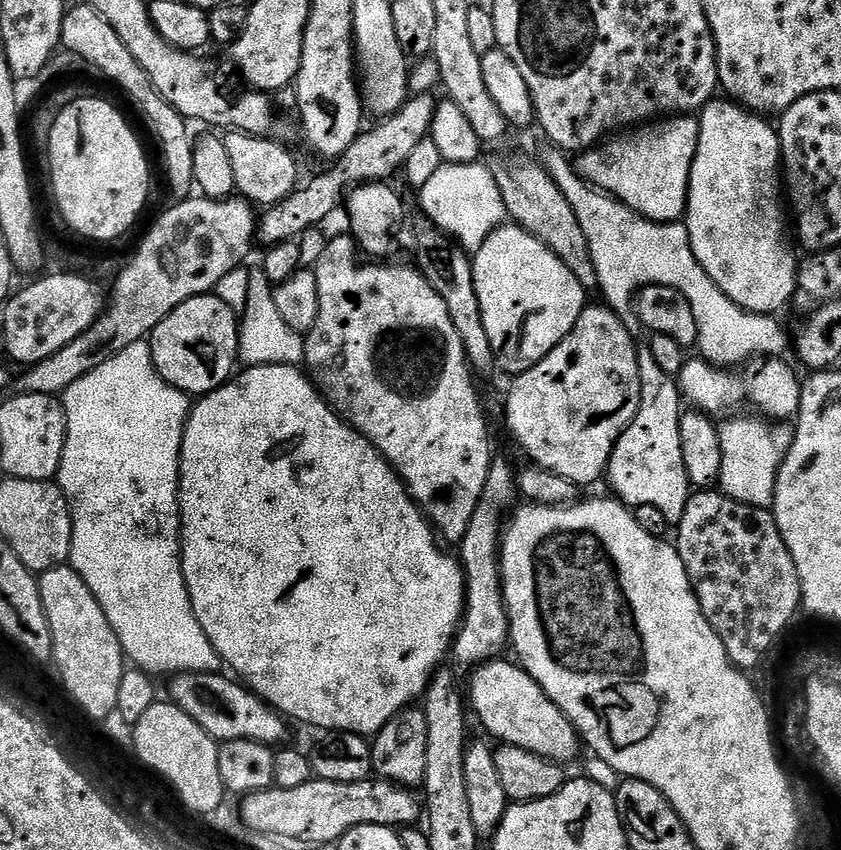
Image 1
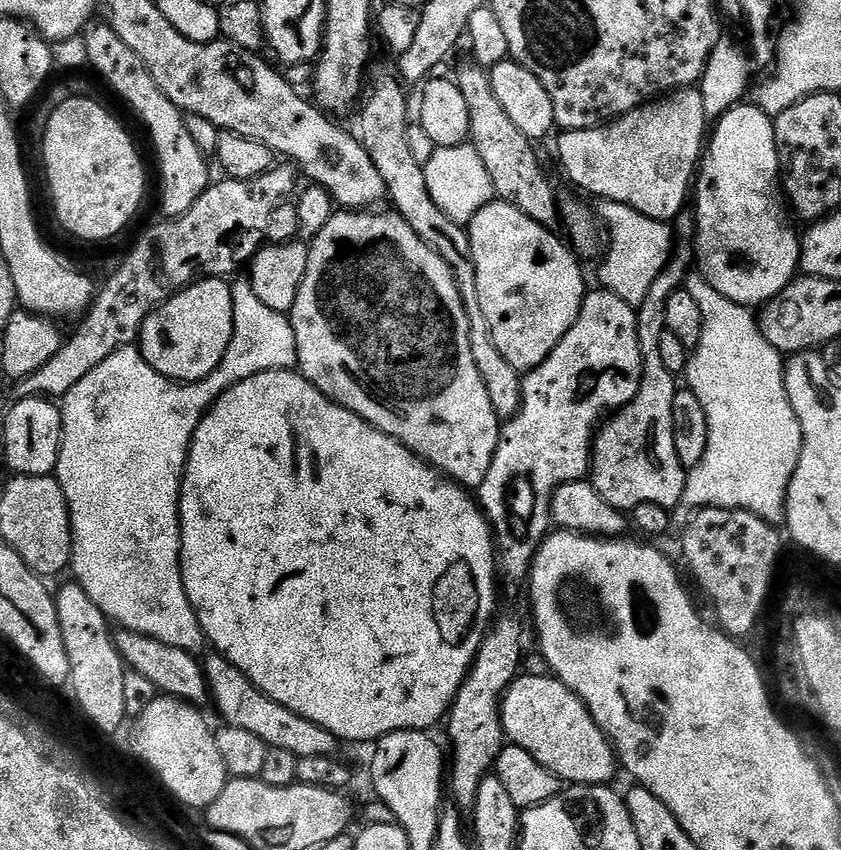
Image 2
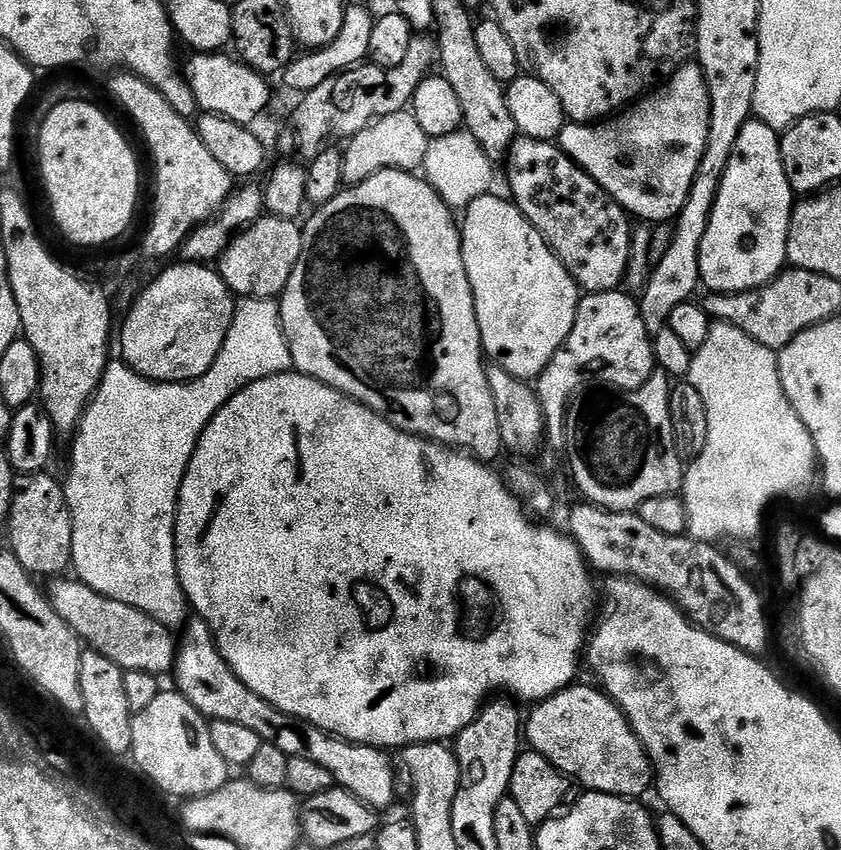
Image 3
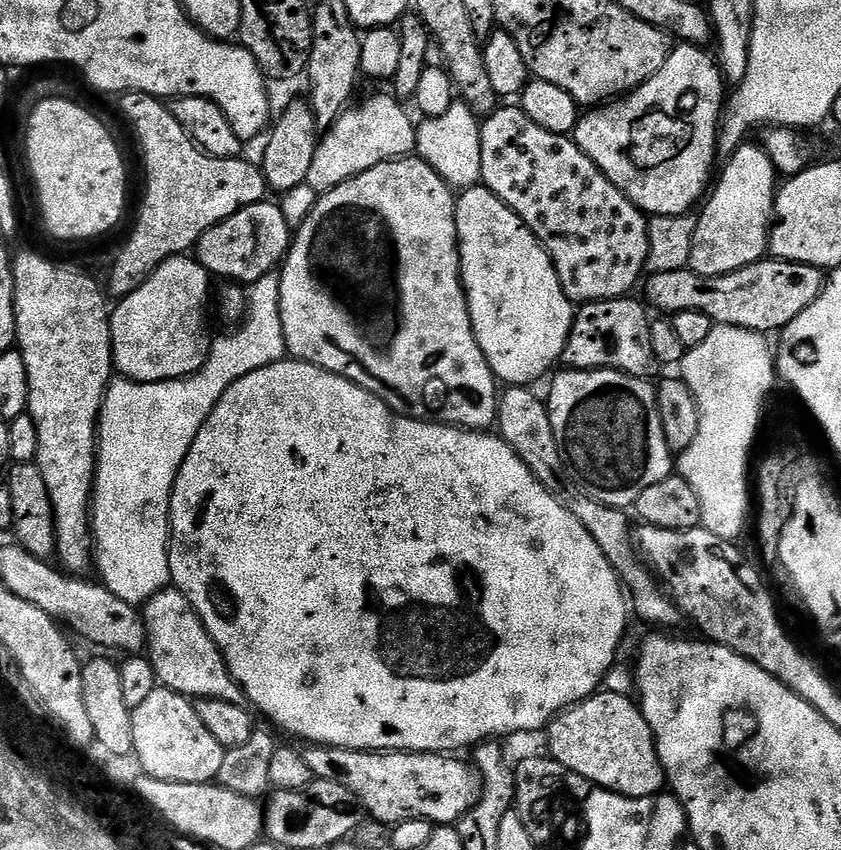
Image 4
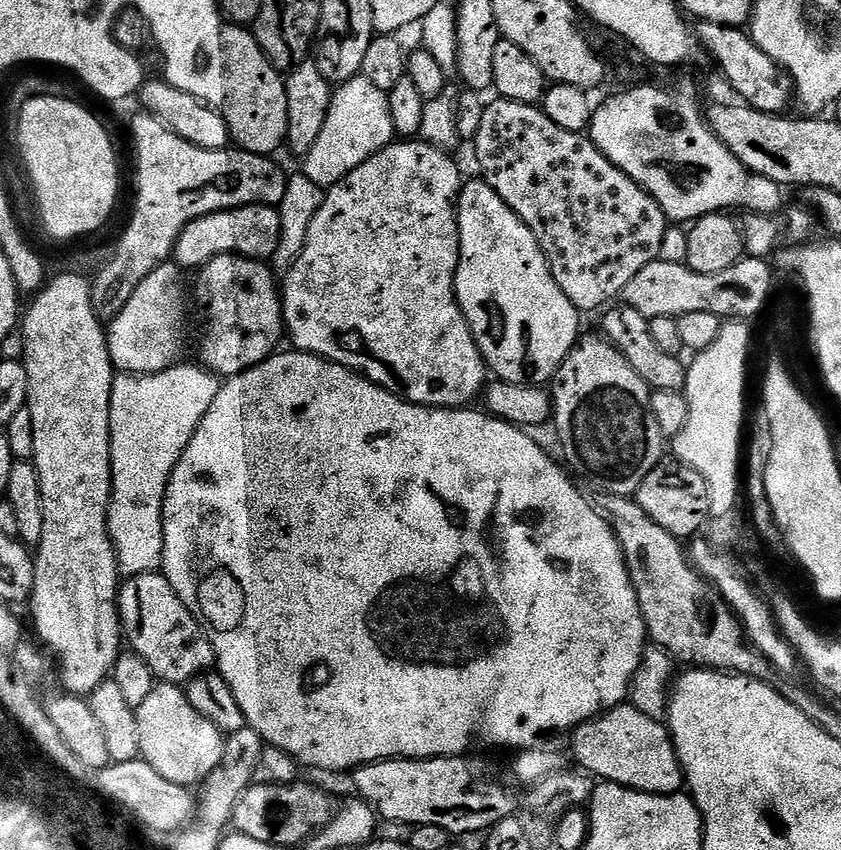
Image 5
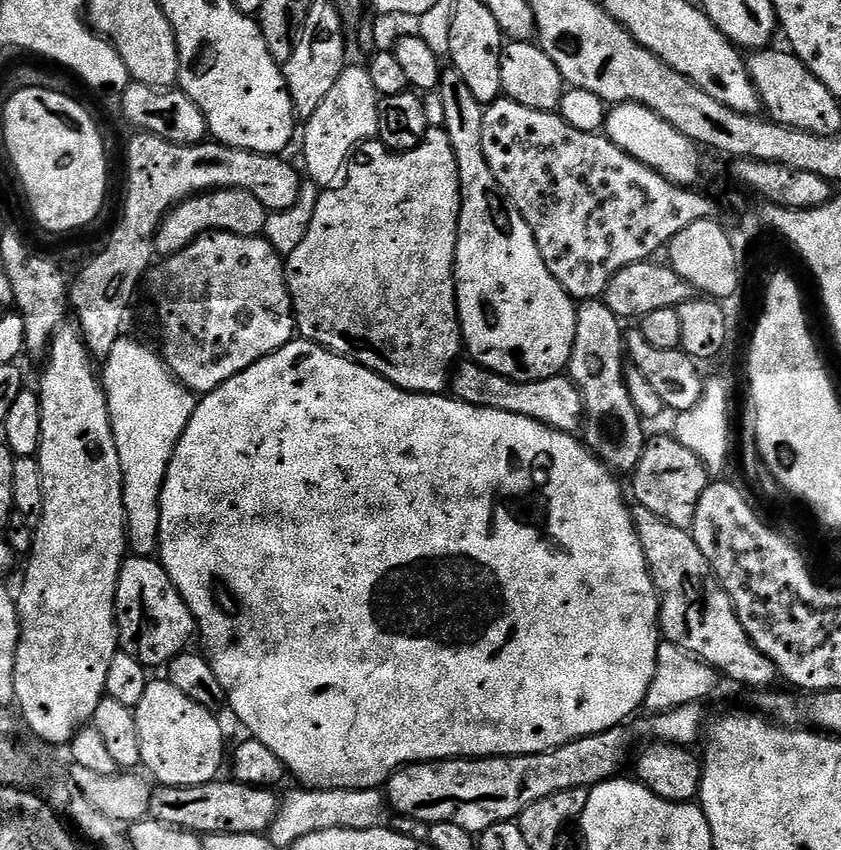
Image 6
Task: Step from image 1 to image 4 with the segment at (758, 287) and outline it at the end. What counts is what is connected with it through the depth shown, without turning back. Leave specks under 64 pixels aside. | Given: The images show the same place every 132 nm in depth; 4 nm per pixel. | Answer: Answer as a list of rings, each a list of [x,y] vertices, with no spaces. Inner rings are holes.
[[[759,143],[741,144],[729,160],[732,161],[725,166],[720,181],[718,176],[707,197],[708,205],[706,200],[697,215],[688,268],[700,276],[725,276],[737,272],[765,259],[768,252],[768,234],[774,223],[778,191],[776,168]]]

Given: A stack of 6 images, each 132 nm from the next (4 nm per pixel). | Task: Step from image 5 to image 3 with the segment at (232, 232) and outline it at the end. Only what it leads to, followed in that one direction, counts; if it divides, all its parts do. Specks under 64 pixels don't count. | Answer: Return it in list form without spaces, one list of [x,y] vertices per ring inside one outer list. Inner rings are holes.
[[[261,215],[244,231],[236,233],[228,243],[228,249],[218,261],[220,277],[237,297],[253,300],[279,297],[286,282],[290,282],[290,274],[294,274],[294,266],[298,266],[303,237],[301,225],[296,220]]]

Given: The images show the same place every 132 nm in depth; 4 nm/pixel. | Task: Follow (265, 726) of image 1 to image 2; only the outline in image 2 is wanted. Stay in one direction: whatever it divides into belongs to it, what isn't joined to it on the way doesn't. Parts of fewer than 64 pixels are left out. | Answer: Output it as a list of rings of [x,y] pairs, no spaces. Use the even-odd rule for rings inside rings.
[[[127,630],[117,631],[114,639],[125,665],[131,671],[143,674],[148,681],[154,682],[157,693],[172,696],[193,706],[204,706],[204,703],[209,703],[208,679],[204,676],[201,661],[196,661],[197,657],[193,653],[174,646],[166,646],[166,642],[158,642],[149,636]]]

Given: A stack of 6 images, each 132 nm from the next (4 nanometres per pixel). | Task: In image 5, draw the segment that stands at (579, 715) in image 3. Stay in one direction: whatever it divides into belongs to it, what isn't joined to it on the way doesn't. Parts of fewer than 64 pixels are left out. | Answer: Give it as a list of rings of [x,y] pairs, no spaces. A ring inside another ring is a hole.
[[[631,703],[619,704],[609,712],[601,712],[594,720],[588,720],[571,733],[572,752],[585,773],[610,784],[621,784],[633,788],[635,792],[648,792],[651,796],[674,796],[685,787],[684,771],[676,748],[672,744],[672,734],[661,721],[646,718],[642,710],[632,707]]]

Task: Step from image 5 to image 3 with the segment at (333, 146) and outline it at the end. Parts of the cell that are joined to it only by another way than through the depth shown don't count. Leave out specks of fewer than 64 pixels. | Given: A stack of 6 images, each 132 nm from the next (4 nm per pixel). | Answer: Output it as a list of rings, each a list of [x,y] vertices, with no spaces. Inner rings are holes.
[[[411,111],[386,114],[373,120],[365,128],[347,141],[343,149],[344,154],[344,184],[351,186],[360,184],[366,178],[370,178],[374,174],[378,174],[387,168],[400,168],[403,172],[416,172],[423,169],[426,162],[426,150],[428,149],[429,137],[426,130],[422,130],[422,126],[418,126],[418,118],[412,116]]]

